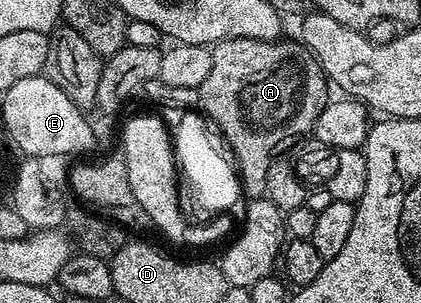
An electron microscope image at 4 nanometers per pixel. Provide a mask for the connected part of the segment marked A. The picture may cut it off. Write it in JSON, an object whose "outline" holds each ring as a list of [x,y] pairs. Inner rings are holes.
{"outline":[[[227,37],[217,42],[212,46],[211,72],[207,74],[207,79],[203,79],[199,90],[200,112],[225,132],[224,144],[236,164],[242,194],[249,199],[264,198],[267,171],[278,160],[280,153],[277,152],[284,145],[291,144],[300,133],[308,129],[310,132],[311,127],[316,126],[317,116],[325,109],[330,96],[325,71],[316,60],[296,61],[289,54],[288,47],[281,44],[277,41],[260,41],[254,37]]]}

